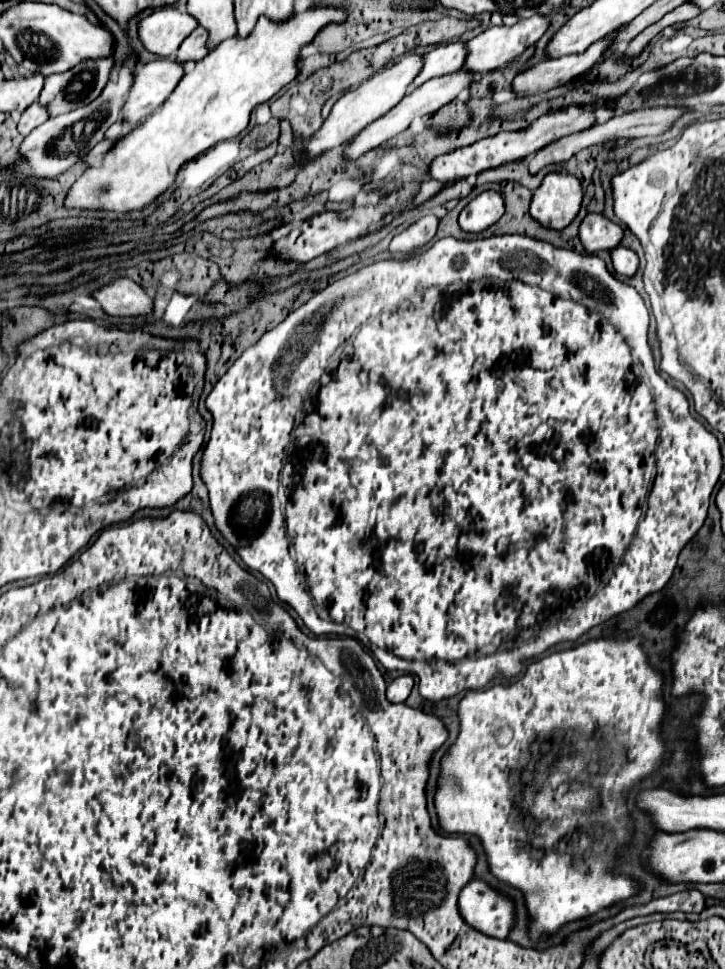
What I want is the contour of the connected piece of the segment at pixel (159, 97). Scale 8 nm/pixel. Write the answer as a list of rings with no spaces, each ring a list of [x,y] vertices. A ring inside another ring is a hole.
[[[169,58],[143,64],[135,76],[135,86],[131,88],[127,106],[123,106],[123,120],[137,122],[153,114],[175,90],[183,72],[185,64]]]

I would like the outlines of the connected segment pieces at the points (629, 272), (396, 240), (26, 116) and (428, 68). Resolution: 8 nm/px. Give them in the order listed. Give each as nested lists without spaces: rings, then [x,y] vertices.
[[[615,246],[611,250],[611,262],[613,262],[613,268],[617,274],[623,274],[623,276],[633,276],[637,272],[637,264],[639,264],[639,258],[633,250],[625,248],[625,246]]]
[[[423,216],[421,220],[417,220],[409,228],[405,228],[403,232],[395,234],[389,244],[389,250],[393,254],[403,254],[403,256],[413,254],[413,250],[425,246],[435,236],[437,224],[439,224],[437,216]]]
[[[35,100],[35,102],[33,102],[31,106],[27,106],[25,112],[21,114],[19,132],[21,132],[23,136],[27,136],[27,134],[31,134],[33,128],[37,128],[39,124],[43,124],[45,120],[49,120],[49,112],[47,112],[47,108],[45,108],[39,100]]]
[[[457,40],[457,42],[435,46],[431,52],[425,54],[423,74],[419,74],[419,82],[415,82],[415,86],[411,86],[411,90],[421,86],[423,82],[427,82],[429,78],[451,74],[451,72],[459,70],[463,66],[465,58],[467,58],[467,42]]]

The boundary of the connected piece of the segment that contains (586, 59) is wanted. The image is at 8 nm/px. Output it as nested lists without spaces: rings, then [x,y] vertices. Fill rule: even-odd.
[[[623,26],[611,30],[609,34],[605,34],[597,42],[593,42],[581,54],[567,54],[567,56],[561,56],[561,58],[553,58],[553,60],[535,64],[529,70],[519,72],[513,80],[513,90],[525,92],[525,94],[547,92],[551,88],[557,88],[561,84],[571,82],[573,78],[585,74],[587,70],[591,70],[595,66],[595,62],[599,62],[603,52],[613,46],[613,40],[615,40],[615,36],[621,28]]]

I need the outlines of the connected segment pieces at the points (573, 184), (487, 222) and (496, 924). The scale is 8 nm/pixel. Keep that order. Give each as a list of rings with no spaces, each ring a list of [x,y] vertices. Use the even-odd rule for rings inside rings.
[[[547,172],[541,186],[533,192],[531,216],[543,226],[563,228],[579,212],[583,198],[581,182],[567,172]]]
[[[485,190],[463,208],[459,216],[459,226],[465,232],[483,232],[503,216],[503,210],[503,196],[495,190]]]
[[[479,878],[461,890],[459,912],[471,928],[495,938],[507,938],[515,924],[513,900]]]

